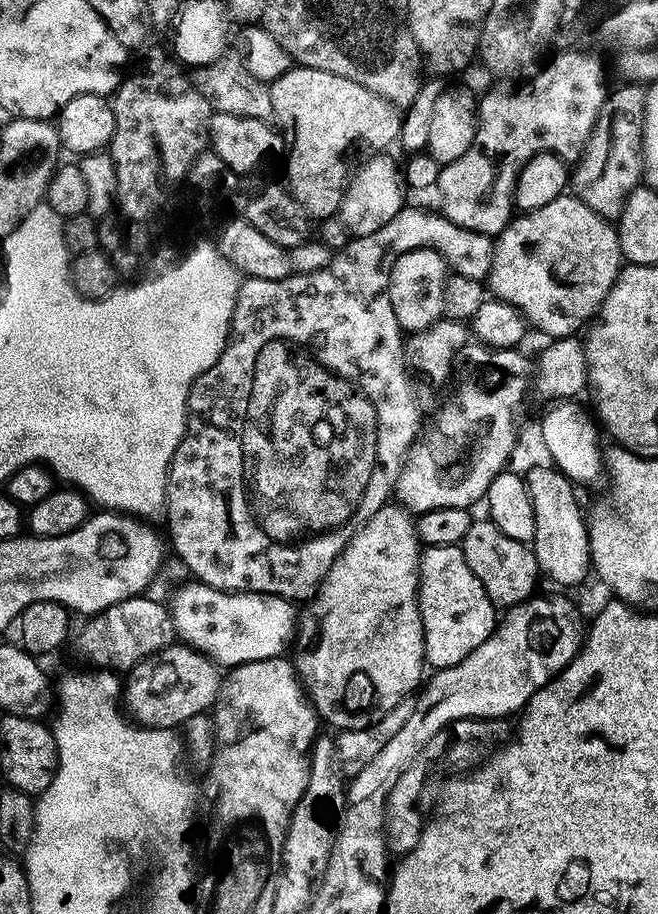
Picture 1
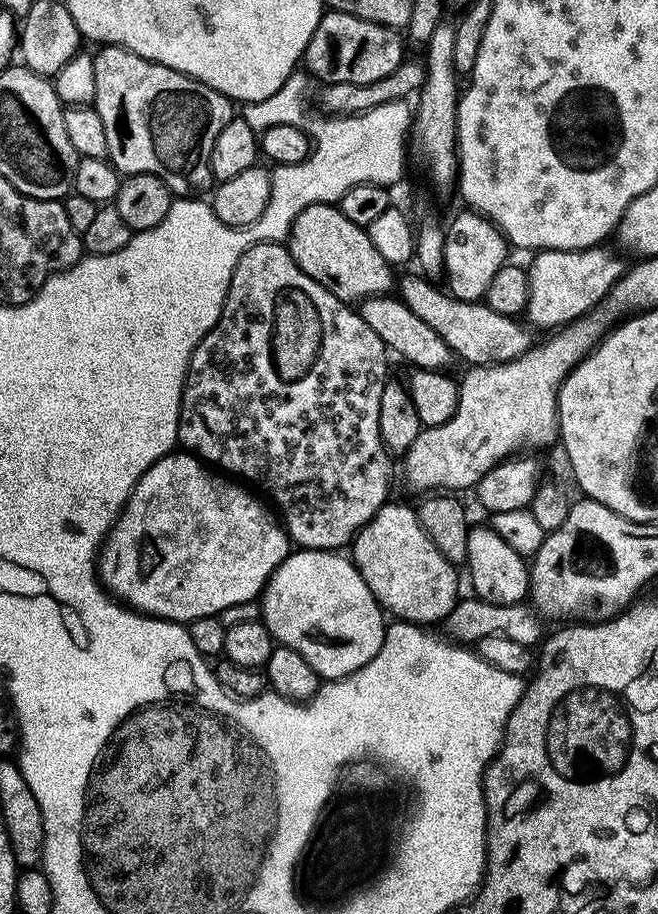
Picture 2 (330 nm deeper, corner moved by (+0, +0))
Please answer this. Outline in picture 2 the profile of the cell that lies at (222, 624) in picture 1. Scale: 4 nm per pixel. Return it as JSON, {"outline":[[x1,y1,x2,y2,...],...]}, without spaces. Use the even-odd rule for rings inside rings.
{"outline":[[293,551,288,559,282,562,282,566,273,574,272,581,264,589,263,604,262,623,268,627,273,641,302,654,302,658,306,658,306,662,310,662,312,669,320,675,321,681,344,680,347,676,353,676,384,649,385,609,347,555,336,552]]}

